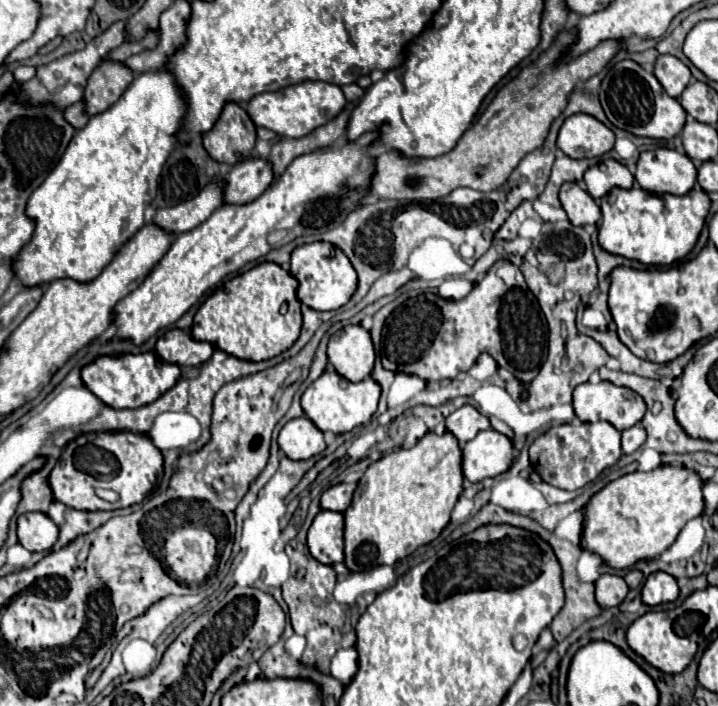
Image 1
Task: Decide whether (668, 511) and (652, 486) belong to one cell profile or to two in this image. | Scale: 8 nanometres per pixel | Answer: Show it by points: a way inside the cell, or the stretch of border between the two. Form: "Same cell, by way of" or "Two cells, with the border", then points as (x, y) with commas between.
Same cell, by way of (662, 497)

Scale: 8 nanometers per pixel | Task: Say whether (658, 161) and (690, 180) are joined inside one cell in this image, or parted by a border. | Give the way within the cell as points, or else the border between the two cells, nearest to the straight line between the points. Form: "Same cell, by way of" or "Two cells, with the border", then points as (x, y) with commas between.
Same cell, by way of (672, 176)

